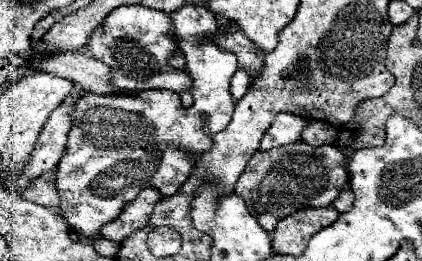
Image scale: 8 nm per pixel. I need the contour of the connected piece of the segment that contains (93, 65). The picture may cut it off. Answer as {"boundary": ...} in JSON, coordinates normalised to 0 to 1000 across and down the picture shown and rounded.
{"boundary":[[[152,199],[123,222],[114,215],[81,222],[76,238],[90,268],[171,307],[175,322],[194,330],[204,352],[308,360],[308,345],[280,345],[265,330],[265,276],[246,238],[227,222],[209,222],[194,199]]]}

